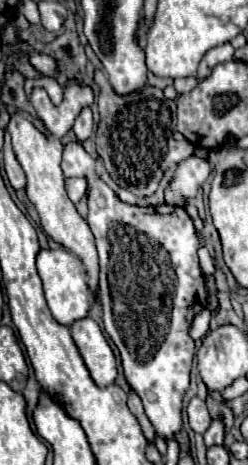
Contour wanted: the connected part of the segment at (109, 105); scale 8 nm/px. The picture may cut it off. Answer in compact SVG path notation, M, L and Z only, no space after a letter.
M95 70L95 84L99 86L99 102L97 102L99 124L97 124L97 132L95 132L97 152L103 160L109 176L115 182L119 182L121 188L133 192L135 196L151 196L157 190L165 170L169 166L175 166L175 164L183 162L193 152L191 142L175 142L175 138L173 138L173 130L175 130L173 128L173 118L175 118L175 108L177 106L175 106L173 100L165 98L163 90L159 90L151 84L147 84L147 86L143 86L143 88L139 88L139 90L127 94L127 96L119 96L111 88L111 84L107 80L107 74L101 72L101 70Z

